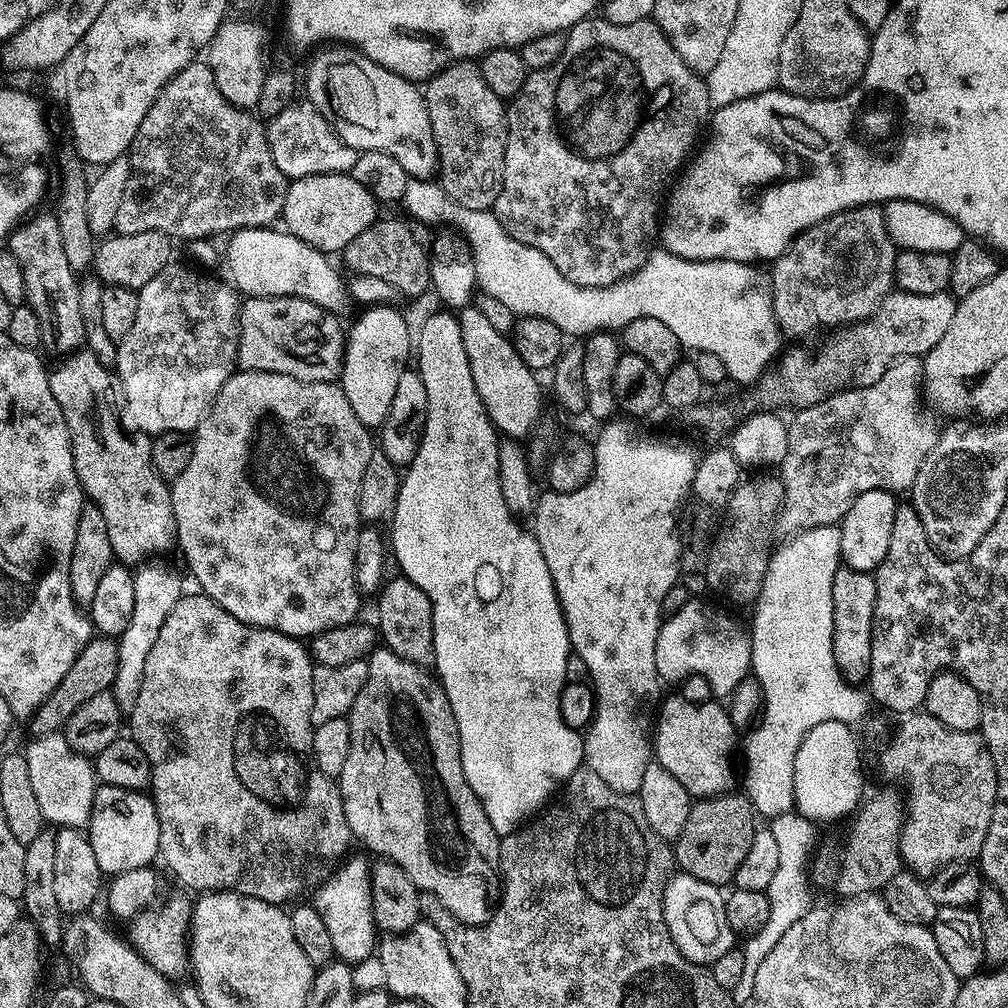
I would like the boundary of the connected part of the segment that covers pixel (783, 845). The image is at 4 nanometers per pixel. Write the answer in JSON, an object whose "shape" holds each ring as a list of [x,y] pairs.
{"shape":[[[793,810],[771,817],[770,827],[774,842],[778,842],[778,870],[775,871],[767,891],[770,912],[766,918],[766,926],[747,937],[742,944],[745,966],[742,978],[736,988],[731,990],[732,999],[740,1006],[746,1002],[746,998],[750,998],[750,990],[754,990],[754,978],[758,974],[758,966],[762,966],[762,958],[766,958],[766,954],[770,954],[770,950],[778,946],[778,938],[782,938],[782,934],[790,930],[794,922],[805,916],[813,903],[812,892],[808,889],[808,855],[816,844],[817,825]]]}

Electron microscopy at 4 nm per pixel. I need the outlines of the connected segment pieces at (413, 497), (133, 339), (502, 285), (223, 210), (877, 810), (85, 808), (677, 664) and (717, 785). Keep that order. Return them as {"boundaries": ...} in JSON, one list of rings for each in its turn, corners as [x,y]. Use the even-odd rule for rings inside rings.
{"boundaries":[[[[442,310],[444,312],[436,312],[433,316],[428,316],[424,320],[424,325],[420,328],[420,336],[418,332],[418,339],[414,344],[414,360],[418,365],[418,371],[422,378],[422,386],[426,386],[426,394],[428,395],[428,409],[426,410],[426,426],[424,427],[424,433],[420,439],[420,445],[418,446],[418,454],[412,459],[412,463],[407,465],[406,471],[403,473],[400,481],[400,493],[396,495],[396,504],[392,508],[390,513],[390,521],[392,520],[392,552],[396,555],[396,564],[404,571],[404,576],[413,584],[416,588],[421,588],[424,591],[426,599],[432,603],[432,613],[430,613],[430,619],[432,622],[432,655],[438,661],[440,659],[440,665],[434,668],[435,675],[438,677],[440,685],[444,687],[444,692],[448,695],[448,701],[450,706],[454,710],[454,718],[456,719],[456,725],[458,726],[458,734],[460,735],[460,753],[462,754],[462,770],[466,774],[466,782],[470,782],[470,790],[474,790],[474,794],[482,802],[482,810],[486,810],[486,818],[490,818],[490,826],[494,826],[496,835],[503,838],[509,836],[510,833],[515,832],[517,828],[521,827],[529,818],[535,817],[537,813],[541,811],[553,799],[554,793],[563,785],[567,780],[573,776],[580,767],[584,764],[584,736],[579,731],[570,726],[566,726],[566,722],[562,722],[562,714],[560,713],[560,691],[565,682],[566,676],[566,662],[570,655],[570,645],[568,643],[568,631],[566,630],[566,622],[564,621],[564,615],[560,609],[560,603],[556,597],[556,587],[554,586],[554,578],[550,578],[550,566],[546,566],[546,558],[542,558],[542,550],[538,546],[535,535],[531,531],[528,532],[519,524],[517,517],[508,509],[508,503],[506,498],[502,494],[502,486],[500,485],[500,446],[498,441],[498,433],[495,426],[492,424],[492,419],[486,414],[486,410],[482,406],[482,398],[478,398],[478,386],[474,386],[474,374],[470,374],[470,358],[466,358],[466,346],[462,346],[462,334],[460,333],[460,321],[451,311]],[[466,574],[470,574],[472,578],[472,588],[480,588],[482,594],[489,594],[489,599],[492,600],[494,596],[498,598],[498,604],[491,604],[491,611],[489,613],[488,626],[476,626],[478,622],[474,620],[480,620],[480,618],[466,618],[466,612],[464,612],[464,606],[466,606],[466,596],[470,594],[470,586],[466,586]]],[[[169,262],[150,282],[146,282],[146,286],[139,288],[138,318],[134,318],[130,334],[119,341],[114,367],[123,400],[122,424],[129,433],[188,434],[198,427],[200,421],[208,415],[222,386],[237,367],[241,307],[241,297],[227,279],[204,276],[176,262]]],[[[409,179],[407,186],[404,190],[404,194],[400,201],[401,207],[404,206],[405,210],[416,220],[428,225],[428,226],[442,226],[438,228],[447,228],[458,233],[468,243],[470,252],[472,254],[473,263],[475,264],[475,276],[477,287],[483,295],[496,298],[500,302],[505,303],[510,310],[519,317],[540,317],[548,322],[552,322],[558,329],[560,329],[563,335],[570,338],[586,338],[591,336],[595,332],[618,332],[624,329],[630,322],[634,322],[636,318],[658,318],[658,322],[662,322],[669,330],[674,330],[674,334],[678,334],[681,345],[685,349],[692,348],[696,352],[705,352],[706,354],[714,354],[716,358],[722,361],[722,366],[726,366],[728,371],[728,380],[734,382],[737,380],[740,384],[746,384],[746,386],[753,385],[765,370],[769,369],[769,366],[777,359],[780,351],[780,340],[782,341],[782,333],[780,325],[776,323],[776,315],[772,309],[772,285],[769,277],[764,276],[759,272],[755,263],[743,264],[737,260],[687,260],[681,256],[676,256],[672,252],[666,252],[663,250],[654,250],[646,258],[646,262],[642,267],[635,269],[631,275],[626,279],[619,280],[617,283],[612,283],[610,286],[598,287],[598,286],[578,286],[574,284],[569,275],[561,274],[557,270],[554,261],[550,258],[550,255],[542,254],[536,247],[526,246],[518,240],[510,237],[497,220],[495,213],[490,210],[480,211],[471,210],[468,206],[462,206],[461,203],[454,202],[448,194],[446,194],[443,187],[434,180],[416,180]]],[[[193,62],[178,74],[174,74],[174,78],[170,78],[170,82],[158,94],[158,98],[154,98],[154,106],[150,106],[150,110],[146,110],[146,118],[142,118],[142,126],[138,126],[138,134],[134,134],[134,142],[127,153],[128,161],[132,167],[132,177],[130,182],[126,182],[126,194],[122,194],[122,206],[118,206],[118,215],[114,218],[115,231],[122,236],[155,232],[168,238],[177,236],[184,242],[191,242],[216,238],[219,232],[231,234],[240,228],[263,228],[275,225],[281,219],[290,180],[275,164],[274,154],[271,153],[271,147],[268,144],[265,125],[263,123],[260,125],[261,121],[251,111],[249,112],[239,103],[224,97],[222,90],[218,90],[218,82],[214,82],[212,68],[206,62]]],[[[885,789],[874,793],[872,797],[869,795],[851,817],[852,829],[848,832],[844,857],[841,858],[840,869],[836,872],[837,897],[879,893],[886,883],[894,878],[896,872],[901,871],[900,826],[906,808],[901,797],[899,800],[890,792],[891,789]]],[[[60,732],[37,736],[29,741],[23,753],[30,770],[30,786],[38,797],[38,810],[42,810],[49,825],[83,829],[98,787],[93,761],[75,752]]],[[[689,598],[686,606],[678,610],[678,614],[667,617],[660,625],[660,633],[656,639],[654,650],[656,659],[656,672],[661,681],[684,680],[687,676],[701,676],[708,683],[713,697],[728,698],[735,692],[743,680],[749,679],[752,667],[752,638],[747,627],[744,628],[732,616],[727,616],[720,608],[707,604],[704,600]]],[[[672,696],[662,704],[654,724],[655,763],[666,766],[693,798],[724,795],[733,787],[732,743],[738,732],[729,709],[712,698],[705,704],[695,704],[684,696]]]]}

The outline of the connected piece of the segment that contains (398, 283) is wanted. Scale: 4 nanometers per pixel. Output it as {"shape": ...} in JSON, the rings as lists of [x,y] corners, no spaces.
{"shape":[[[377,219],[354,242],[350,242],[342,253],[342,259],[348,263],[350,273],[357,276],[373,275],[384,278],[392,284],[397,293],[408,296],[420,296],[429,291],[429,253],[426,248],[412,237],[412,232],[400,220]]]}

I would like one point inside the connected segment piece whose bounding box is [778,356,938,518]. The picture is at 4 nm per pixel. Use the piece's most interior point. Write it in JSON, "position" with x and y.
{"position":[857,439]}

